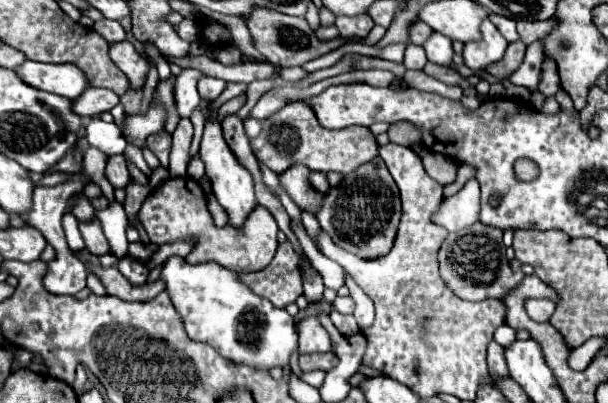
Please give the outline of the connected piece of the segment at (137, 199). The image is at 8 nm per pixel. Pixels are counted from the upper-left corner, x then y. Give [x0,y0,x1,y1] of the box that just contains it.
[123,182,152,244]

